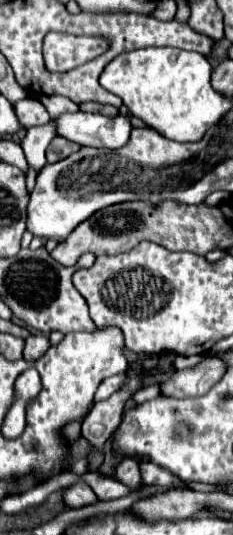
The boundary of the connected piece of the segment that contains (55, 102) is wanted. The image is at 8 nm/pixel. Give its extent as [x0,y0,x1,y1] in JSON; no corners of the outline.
[38,95,80,120]

